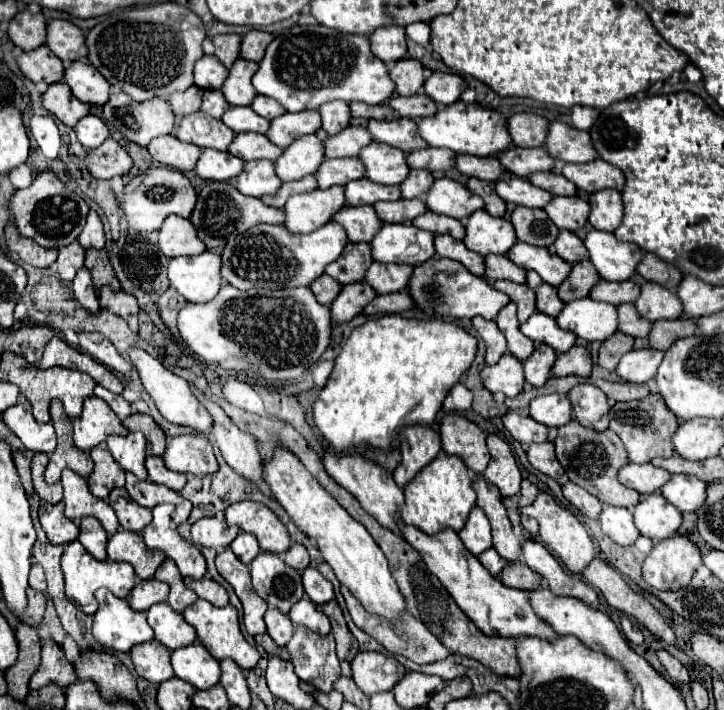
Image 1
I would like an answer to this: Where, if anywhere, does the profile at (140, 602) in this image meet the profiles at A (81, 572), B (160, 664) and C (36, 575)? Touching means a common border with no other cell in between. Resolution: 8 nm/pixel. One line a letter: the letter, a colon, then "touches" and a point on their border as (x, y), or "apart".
A: touches (131, 589)
B: apart
C: apart

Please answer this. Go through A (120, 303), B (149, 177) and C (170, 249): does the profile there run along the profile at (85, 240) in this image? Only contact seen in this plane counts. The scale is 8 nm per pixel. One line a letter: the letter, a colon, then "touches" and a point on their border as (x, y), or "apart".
A: apart
B: apart
C: apart

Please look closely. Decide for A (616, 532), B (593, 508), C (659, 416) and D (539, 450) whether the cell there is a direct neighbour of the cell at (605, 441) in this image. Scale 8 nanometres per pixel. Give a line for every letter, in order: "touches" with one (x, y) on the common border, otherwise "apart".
A: touches (613, 504)
B: touches (586, 490)
C: touches (621, 442)
D: touches (557, 458)

